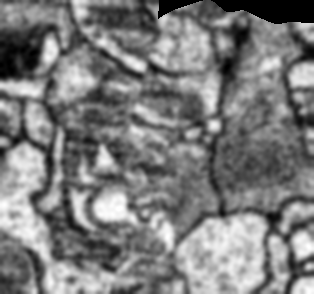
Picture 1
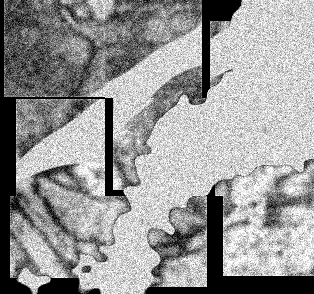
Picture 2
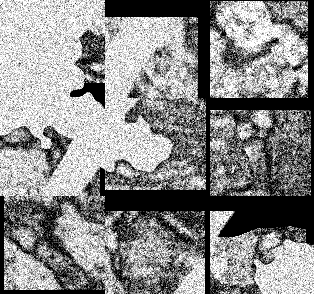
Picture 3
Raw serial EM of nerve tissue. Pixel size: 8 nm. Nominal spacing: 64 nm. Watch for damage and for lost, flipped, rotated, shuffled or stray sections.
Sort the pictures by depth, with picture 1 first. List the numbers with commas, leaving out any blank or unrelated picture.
1, 3, 2

